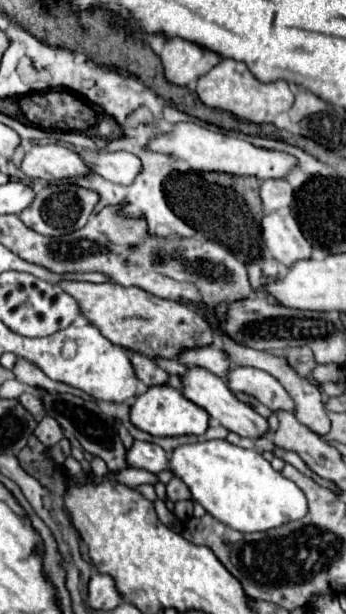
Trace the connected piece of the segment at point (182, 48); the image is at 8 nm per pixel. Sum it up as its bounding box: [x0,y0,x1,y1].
[159,38,221,86]

